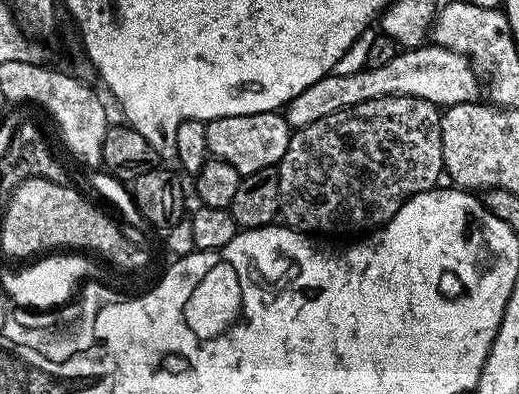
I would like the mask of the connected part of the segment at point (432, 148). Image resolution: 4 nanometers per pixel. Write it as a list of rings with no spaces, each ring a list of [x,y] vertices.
[[[381,96],[368,102],[360,102],[351,108],[341,108],[339,112],[328,114],[328,118],[320,118],[308,126],[297,129],[288,142],[288,150],[284,150],[284,158],[276,165],[278,185],[280,186],[280,220],[287,228],[295,232],[311,234],[310,232],[362,232],[377,230],[388,223],[404,206],[406,200],[411,200],[416,194],[427,192],[429,188],[439,183],[438,175],[443,175],[442,167],[442,112],[434,105],[433,99],[421,100],[411,96]]]

